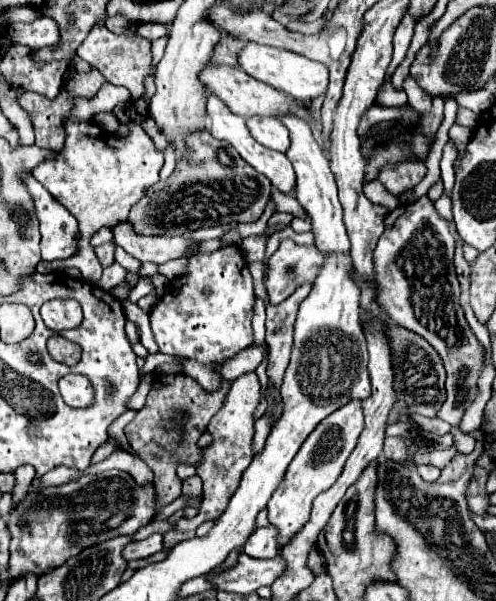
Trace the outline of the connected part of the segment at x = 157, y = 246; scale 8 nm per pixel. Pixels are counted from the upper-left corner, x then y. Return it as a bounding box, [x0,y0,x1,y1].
[113,222,187,264]

